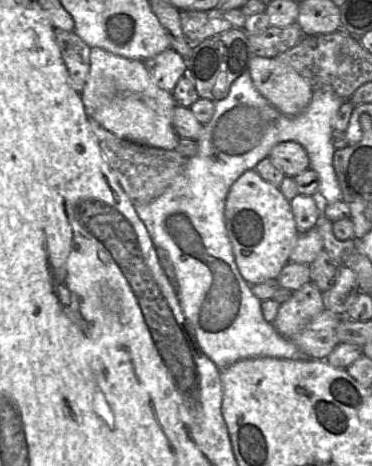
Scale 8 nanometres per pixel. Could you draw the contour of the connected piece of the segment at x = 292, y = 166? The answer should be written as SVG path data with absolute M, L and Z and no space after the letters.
M295 141L280 142L272 148L268 157L286 176L295 177L310 169L306 150Z

